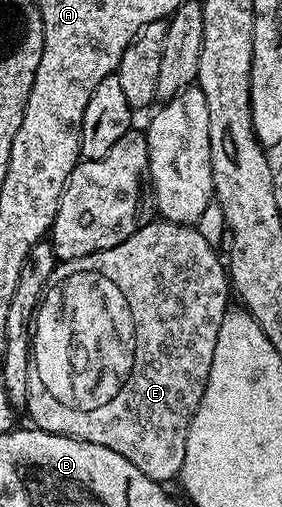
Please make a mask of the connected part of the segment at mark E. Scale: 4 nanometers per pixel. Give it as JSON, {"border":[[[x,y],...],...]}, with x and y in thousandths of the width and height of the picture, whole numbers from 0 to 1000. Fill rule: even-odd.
{"border":[[[578,432],[550,434],[528,444],[500,442],[475,456],[475,464],[418,479],[418,487],[390,487],[376,495],[348,495],[291,511],[213,515],[202,521],[195,552],[160,576],[121,627],[113,722],[92,815],[113,821],[110,836],[131,846],[390,882],[397,890],[418,890],[433,905],[461,905],[461,913],[475,913],[475,921],[489,921],[489,929],[504,929],[532,945],[596,953],[606,941],[610,947],[635,943],[638,923],[660,905],[667,844],[688,826],[688,811],[702,811],[702,795],[716,795],[716,779],[730,771],[745,716],[759,716],[759,677],[773,677],[773,645],[787,645],[794,619],[816,607],[809,596],[816,540],[787,507],[780,515],[777,503],[766,501],[770,485],[716,471],[706,450],[681,444],[624,444]]]}

